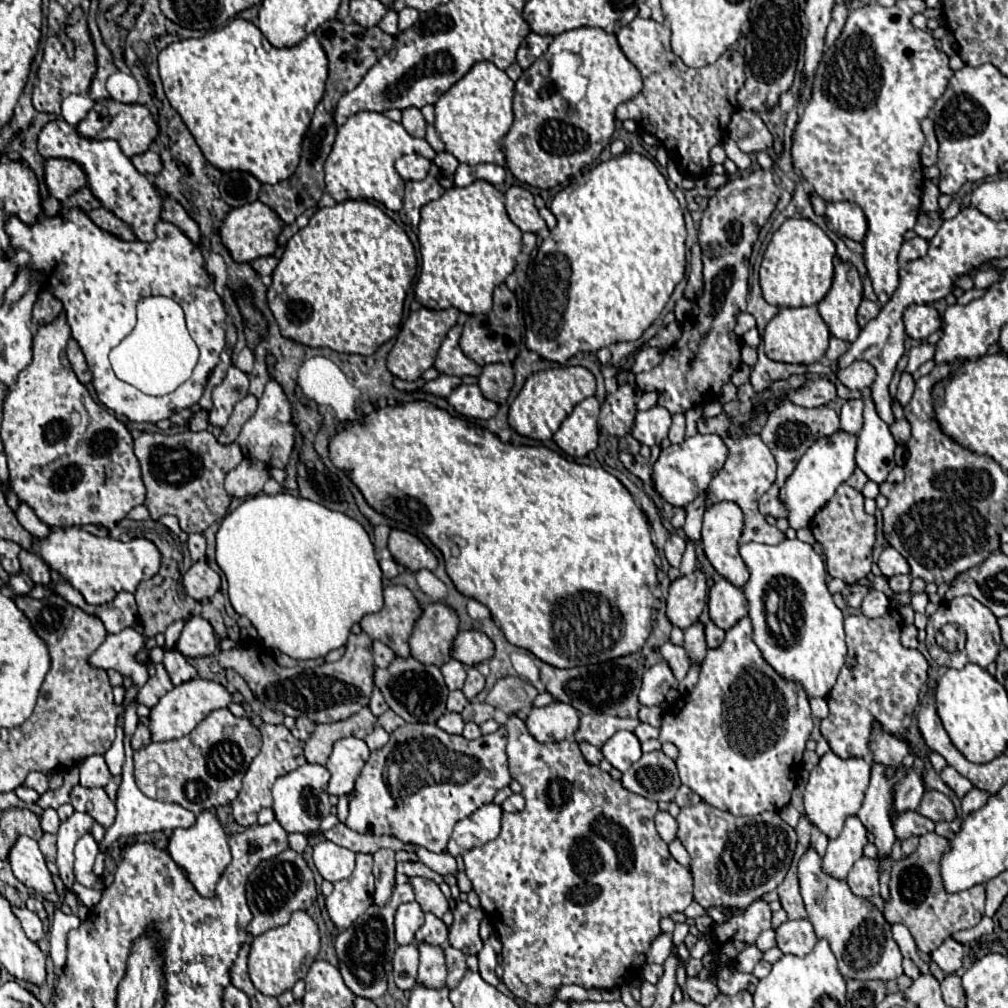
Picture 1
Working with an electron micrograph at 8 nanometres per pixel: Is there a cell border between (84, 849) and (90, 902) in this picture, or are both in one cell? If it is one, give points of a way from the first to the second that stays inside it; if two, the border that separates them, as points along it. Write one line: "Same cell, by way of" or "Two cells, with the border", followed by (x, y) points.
Two cells, with the border (76, 880), (77, 882), (79, 882), (79, 884), (85, 886), (85, 888), (97, 889), (99, 891), (102, 891)

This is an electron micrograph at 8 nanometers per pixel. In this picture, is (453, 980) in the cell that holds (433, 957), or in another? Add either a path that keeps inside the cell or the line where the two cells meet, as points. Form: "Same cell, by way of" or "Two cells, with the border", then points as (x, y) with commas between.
Two cells, with the border (442, 946), (445, 953), (447, 965), (446, 985)

